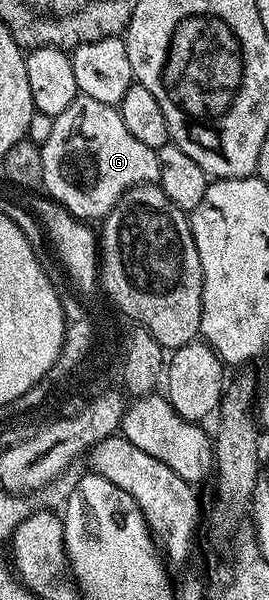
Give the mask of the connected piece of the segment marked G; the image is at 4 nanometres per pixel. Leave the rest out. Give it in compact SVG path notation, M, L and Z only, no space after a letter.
M82 95L73 99L61 115L54 117L53 131L41 146L43 151L43 189L46 196L65 206L78 219L96 217L102 219L134 185L150 185L159 180L159 154L153 147L145 147L125 127L118 108L114 105L97 103Z

